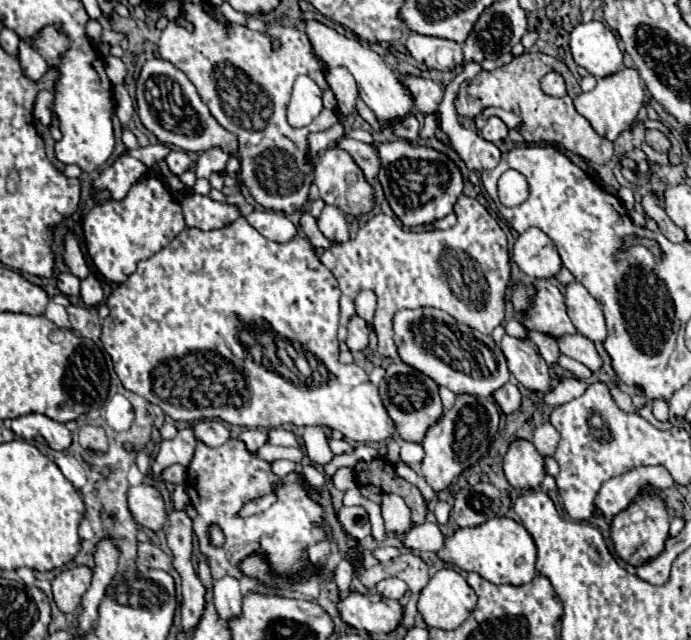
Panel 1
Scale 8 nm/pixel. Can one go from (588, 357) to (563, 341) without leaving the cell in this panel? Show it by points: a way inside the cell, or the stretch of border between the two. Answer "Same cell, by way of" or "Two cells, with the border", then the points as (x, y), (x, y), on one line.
Same cell, by way of (573, 351)

